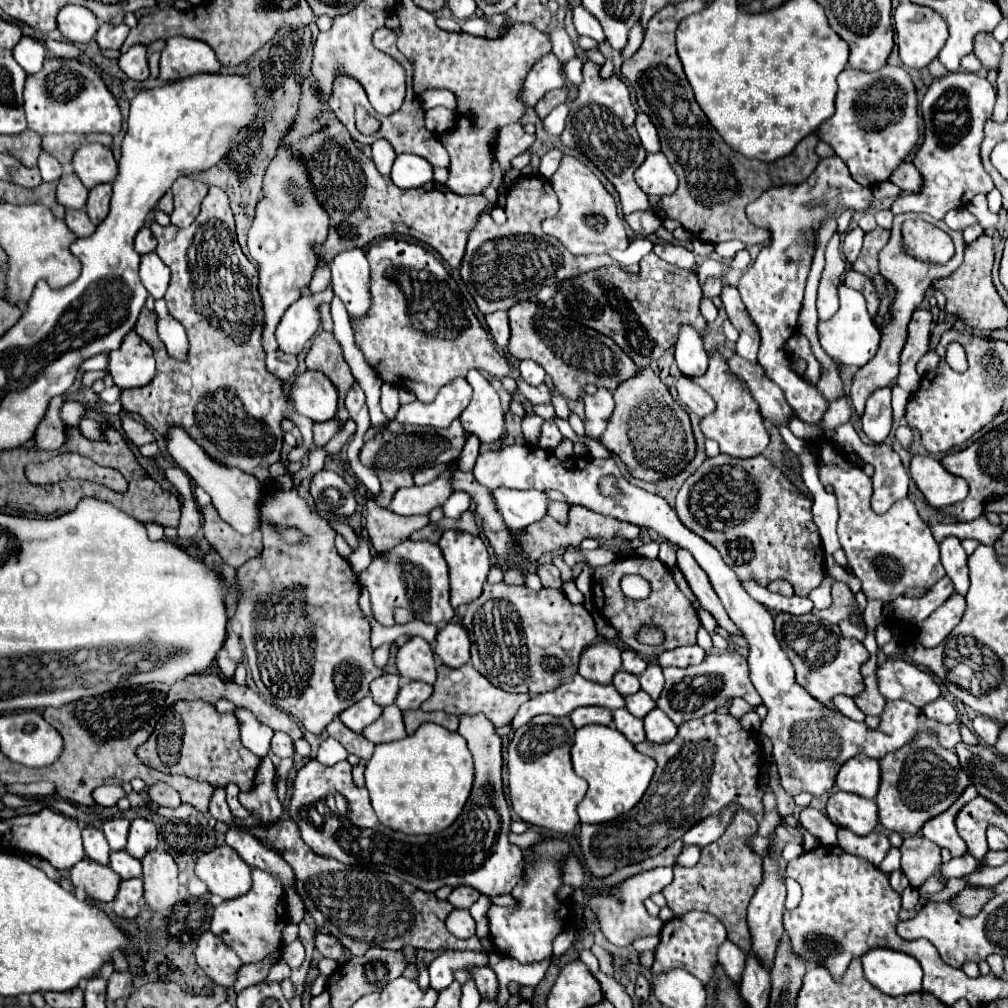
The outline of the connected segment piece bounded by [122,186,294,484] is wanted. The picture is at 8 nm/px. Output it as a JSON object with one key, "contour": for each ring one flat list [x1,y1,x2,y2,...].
{"contour":[[210,186,208,188,208,196,202,202,202,210,198,214,198,218,188,226,188,228,178,228,178,226,160,226,158,222,150,224,152,234,158,240,156,246,156,254,162,258,162,262,172,270,172,280,168,286,168,292,164,296,170,314,180,320,188,332,188,342,190,342,190,356,188,362,160,362,156,364,156,376,150,384,142,386,142,388,128,388,122,392,122,410,124,412,134,412,138,416,142,416,156,432,160,432,162,436,166,434,166,428,170,424,178,424,182,426,214,460,236,466,248,474,254,474,262,484,270,482,270,474,268,474,268,466,280,460,280,452,282,452,282,430,280,430,280,422,286,414,294,412,294,408,286,406,286,396,282,392,282,382,278,378,274,378,268,370,266,370,266,352,262,350,262,326,264,326,264,316,262,316,262,296,258,294,258,268,244,256,238,240,236,240,236,226,234,226,234,216,232,216,232,208,230,208,230,200,226,196,226,192,218,186]]}

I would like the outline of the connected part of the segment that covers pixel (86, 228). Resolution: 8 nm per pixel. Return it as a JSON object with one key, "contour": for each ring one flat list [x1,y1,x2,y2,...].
{"contour":[[66,210,66,218,64,218,66,226,78,236,78,238,84,238,84,236,90,236,96,226,90,222,86,210]]}

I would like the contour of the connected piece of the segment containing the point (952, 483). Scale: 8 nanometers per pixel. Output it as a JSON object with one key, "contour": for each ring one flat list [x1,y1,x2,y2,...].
{"contour":[[928,454,912,456,910,476,932,508,950,506,968,496,968,484,962,478,946,472,944,466]]}

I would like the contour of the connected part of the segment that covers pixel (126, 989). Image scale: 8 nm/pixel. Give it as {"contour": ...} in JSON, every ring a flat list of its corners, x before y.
{"contour":[[114,972,108,980,108,990,106,996,108,1000,118,1000,118,998,128,998,132,992,132,976,130,972]]}

